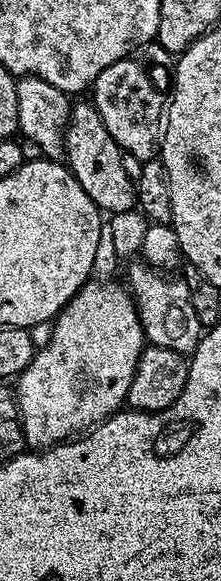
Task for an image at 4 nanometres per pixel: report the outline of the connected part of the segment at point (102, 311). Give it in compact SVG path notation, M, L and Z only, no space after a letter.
M115 282L86 283L57 314L47 345L38 350L37 356L23 369L23 373L17 376L17 407L21 411L25 442L30 448L44 449L53 447L56 443L64 443L78 433L110 419L115 412L126 406L125 398L131 389L131 377L135 377L137 362L147 340L132 294L120 282Z

